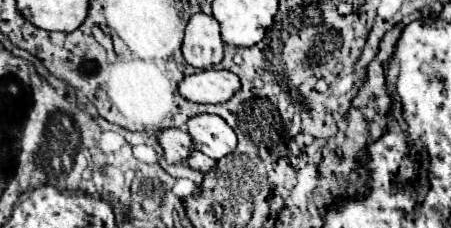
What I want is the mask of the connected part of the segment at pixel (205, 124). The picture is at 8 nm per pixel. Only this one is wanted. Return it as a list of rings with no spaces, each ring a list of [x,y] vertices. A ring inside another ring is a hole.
[[[196,115],[188,121],[188,133],[192,135],[194,149],[212,159],[222,159],[236,149],[234,129],[218,115]]]

